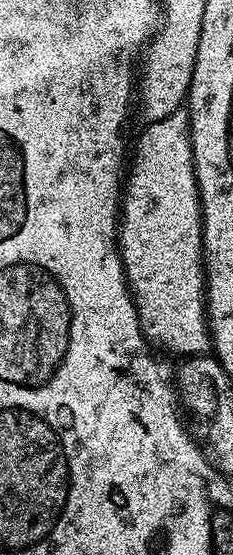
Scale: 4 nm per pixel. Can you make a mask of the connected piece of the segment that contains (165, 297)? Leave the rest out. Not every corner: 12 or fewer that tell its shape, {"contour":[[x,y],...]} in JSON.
{"contour":[[189,113],[142,127],[117,242],[146,341],[204,356]]}

